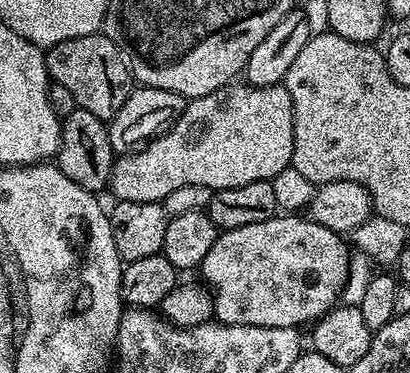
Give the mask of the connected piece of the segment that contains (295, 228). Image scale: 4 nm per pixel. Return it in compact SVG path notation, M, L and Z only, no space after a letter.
M279 213L260 225L218 234L200 274L213 294L217 322L302 329L339 302L350 275L351 258L351 248L339 232L324 229L298 213Z

